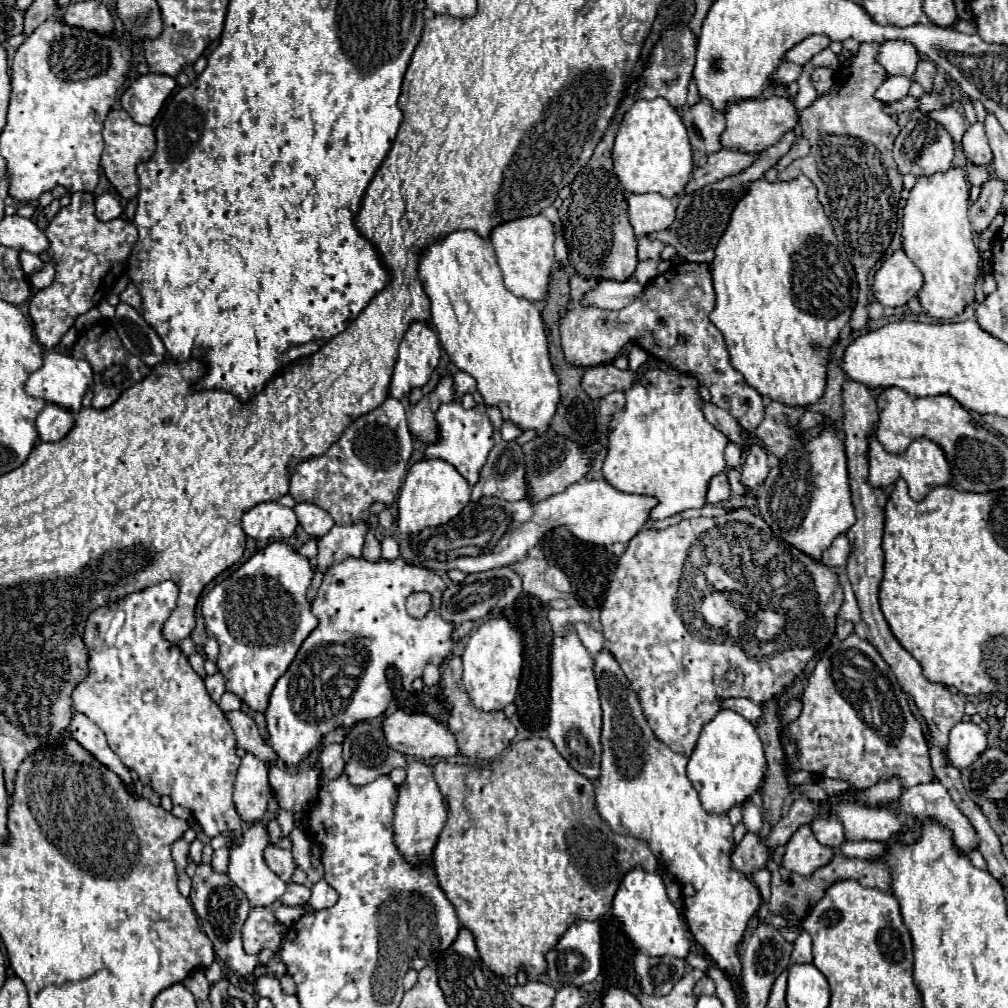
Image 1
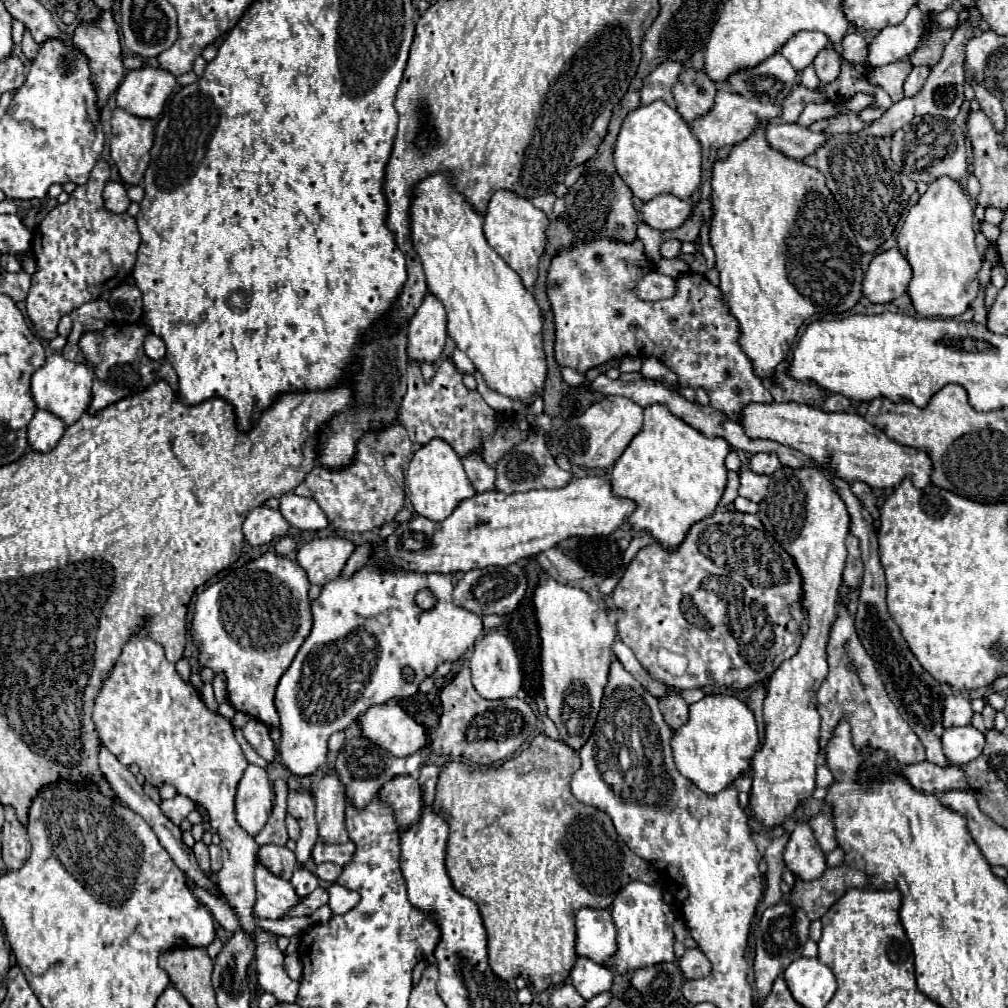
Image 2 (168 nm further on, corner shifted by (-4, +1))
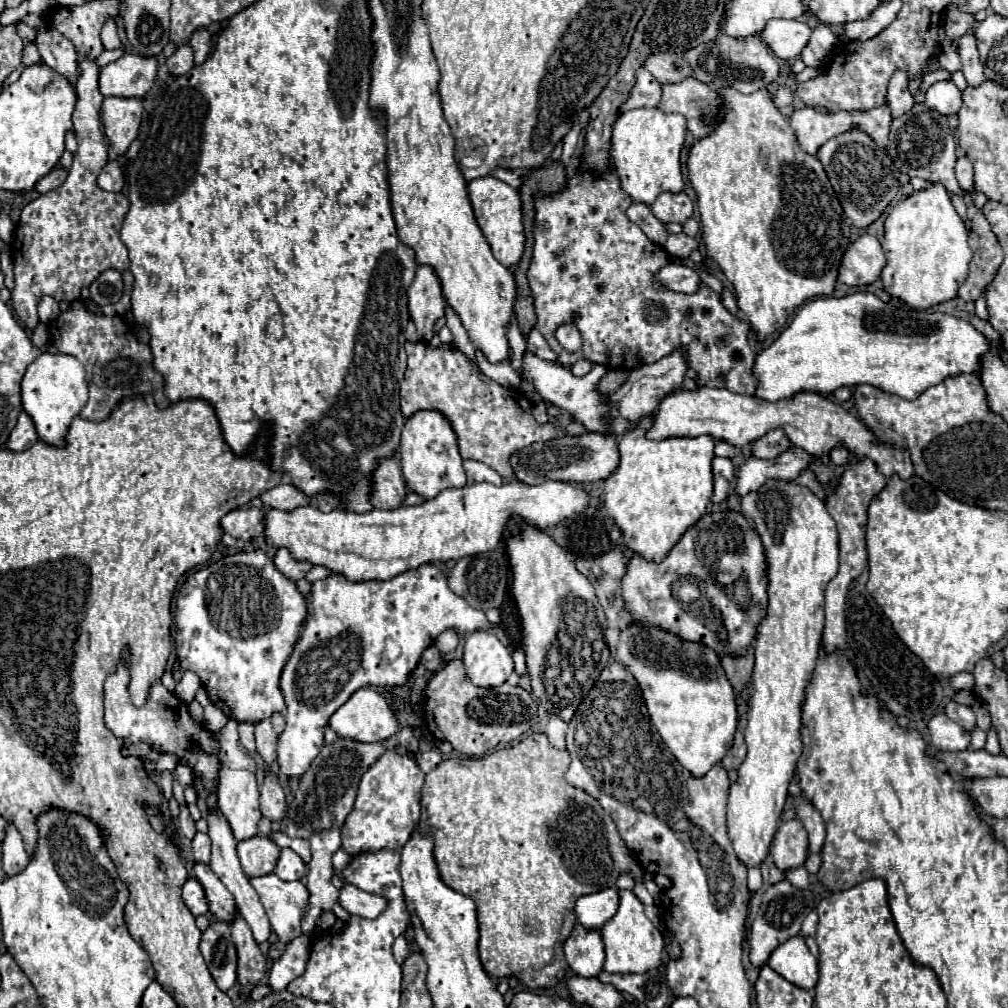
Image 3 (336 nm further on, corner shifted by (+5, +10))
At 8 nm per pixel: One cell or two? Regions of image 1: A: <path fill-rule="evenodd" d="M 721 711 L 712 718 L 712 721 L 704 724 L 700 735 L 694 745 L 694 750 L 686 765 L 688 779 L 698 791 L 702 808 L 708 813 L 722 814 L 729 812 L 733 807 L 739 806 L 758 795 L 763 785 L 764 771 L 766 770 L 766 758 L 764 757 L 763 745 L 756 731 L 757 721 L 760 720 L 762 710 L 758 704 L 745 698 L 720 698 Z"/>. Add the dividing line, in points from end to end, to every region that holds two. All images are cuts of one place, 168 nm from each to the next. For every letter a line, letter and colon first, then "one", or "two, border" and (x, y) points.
A: two, border (721, 708), (729, 708), (739, 712), (754, 726)

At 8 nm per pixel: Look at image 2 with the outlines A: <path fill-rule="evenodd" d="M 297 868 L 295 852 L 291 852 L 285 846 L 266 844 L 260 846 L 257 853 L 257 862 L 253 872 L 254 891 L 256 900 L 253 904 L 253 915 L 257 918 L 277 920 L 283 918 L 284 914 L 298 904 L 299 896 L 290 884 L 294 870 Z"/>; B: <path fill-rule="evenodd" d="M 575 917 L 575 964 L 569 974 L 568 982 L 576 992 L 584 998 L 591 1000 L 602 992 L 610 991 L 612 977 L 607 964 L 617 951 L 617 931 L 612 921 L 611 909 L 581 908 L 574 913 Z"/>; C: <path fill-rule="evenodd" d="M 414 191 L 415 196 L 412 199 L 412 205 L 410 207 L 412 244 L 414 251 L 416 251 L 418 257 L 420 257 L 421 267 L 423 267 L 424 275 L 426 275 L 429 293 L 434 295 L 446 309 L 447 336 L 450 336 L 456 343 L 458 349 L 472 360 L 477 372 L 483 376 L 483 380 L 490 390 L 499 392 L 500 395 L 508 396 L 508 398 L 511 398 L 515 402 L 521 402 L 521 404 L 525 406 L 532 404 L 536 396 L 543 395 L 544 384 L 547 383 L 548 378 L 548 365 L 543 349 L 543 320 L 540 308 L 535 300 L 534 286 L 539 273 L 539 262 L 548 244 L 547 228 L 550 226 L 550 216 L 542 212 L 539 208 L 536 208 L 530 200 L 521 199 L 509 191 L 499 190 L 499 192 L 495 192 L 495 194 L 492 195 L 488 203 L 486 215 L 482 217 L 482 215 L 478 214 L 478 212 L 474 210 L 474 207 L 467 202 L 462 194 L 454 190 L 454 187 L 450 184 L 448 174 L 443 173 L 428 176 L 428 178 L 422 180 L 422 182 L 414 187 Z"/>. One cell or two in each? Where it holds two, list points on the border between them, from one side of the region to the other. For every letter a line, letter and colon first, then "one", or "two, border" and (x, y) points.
A: two, border (257, 861), (273, 873), (289, 881)
B: two, border (575, 959), (589, 958), (595, 963), (605, 965)
C: two, border (483, 216), (482, 231), (488, 245), (520, 278), (523, 285), (533, 293)

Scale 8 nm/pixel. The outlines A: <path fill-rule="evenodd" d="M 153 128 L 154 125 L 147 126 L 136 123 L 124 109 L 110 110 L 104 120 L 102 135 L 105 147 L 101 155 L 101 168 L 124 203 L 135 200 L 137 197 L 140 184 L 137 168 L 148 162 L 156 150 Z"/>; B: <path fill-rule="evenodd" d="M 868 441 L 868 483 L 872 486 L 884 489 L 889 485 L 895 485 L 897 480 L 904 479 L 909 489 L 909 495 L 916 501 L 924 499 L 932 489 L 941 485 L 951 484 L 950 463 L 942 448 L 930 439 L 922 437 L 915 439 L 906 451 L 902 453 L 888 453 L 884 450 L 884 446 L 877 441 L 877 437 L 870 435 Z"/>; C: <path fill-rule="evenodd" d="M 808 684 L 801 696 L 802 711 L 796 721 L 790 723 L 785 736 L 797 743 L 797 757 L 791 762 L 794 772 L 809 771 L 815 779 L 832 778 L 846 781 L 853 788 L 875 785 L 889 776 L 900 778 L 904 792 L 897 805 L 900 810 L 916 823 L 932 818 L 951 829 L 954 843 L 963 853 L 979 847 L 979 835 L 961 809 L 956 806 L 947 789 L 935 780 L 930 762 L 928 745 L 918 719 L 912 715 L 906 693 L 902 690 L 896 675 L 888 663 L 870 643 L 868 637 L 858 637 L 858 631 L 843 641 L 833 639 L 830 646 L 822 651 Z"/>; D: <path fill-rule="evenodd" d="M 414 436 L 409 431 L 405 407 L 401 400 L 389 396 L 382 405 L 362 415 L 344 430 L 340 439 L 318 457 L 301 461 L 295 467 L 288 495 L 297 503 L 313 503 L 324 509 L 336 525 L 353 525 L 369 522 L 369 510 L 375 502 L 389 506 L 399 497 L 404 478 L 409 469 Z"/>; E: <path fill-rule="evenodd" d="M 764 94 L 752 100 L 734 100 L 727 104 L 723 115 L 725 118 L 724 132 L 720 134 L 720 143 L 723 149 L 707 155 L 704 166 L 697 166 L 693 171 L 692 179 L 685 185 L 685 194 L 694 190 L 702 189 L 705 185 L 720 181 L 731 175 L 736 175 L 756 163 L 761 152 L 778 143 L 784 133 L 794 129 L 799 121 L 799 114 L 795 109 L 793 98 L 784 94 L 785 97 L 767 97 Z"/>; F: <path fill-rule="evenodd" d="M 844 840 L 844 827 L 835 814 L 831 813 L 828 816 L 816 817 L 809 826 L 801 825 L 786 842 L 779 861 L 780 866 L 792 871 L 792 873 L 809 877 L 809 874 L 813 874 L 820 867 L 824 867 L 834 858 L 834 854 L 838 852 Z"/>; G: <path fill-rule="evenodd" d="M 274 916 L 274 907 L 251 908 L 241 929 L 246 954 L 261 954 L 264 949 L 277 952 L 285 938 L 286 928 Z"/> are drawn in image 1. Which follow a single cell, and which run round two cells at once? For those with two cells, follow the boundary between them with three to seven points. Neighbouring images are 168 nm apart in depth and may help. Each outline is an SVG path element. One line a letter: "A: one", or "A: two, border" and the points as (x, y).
A: one
B: one
C: two, border (934, 780), (919, 783), (904, 788)
D: one
E: two, border (723, 147), (739, 147), (745, 151), (760, 152)
F: two, border (809, 826), (813, 836), (819, 842), (837, 851)
G: one

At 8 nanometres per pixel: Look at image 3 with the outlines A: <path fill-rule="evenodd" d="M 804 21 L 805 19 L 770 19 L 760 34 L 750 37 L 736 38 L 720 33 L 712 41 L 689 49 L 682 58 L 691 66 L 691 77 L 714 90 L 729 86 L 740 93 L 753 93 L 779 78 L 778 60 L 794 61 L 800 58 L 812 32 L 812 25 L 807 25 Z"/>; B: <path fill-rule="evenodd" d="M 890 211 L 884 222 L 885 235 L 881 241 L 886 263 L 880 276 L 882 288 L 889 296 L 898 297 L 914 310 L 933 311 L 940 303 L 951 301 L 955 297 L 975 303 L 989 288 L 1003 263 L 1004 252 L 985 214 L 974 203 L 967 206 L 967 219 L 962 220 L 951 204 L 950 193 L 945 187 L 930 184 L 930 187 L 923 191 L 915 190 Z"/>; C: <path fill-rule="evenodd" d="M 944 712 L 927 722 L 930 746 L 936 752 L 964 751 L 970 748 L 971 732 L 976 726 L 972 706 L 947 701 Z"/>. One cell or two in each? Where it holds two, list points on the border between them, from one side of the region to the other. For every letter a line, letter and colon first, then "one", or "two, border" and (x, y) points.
A: two, border (760, 34), (760, 38), (778, 59)
B: two, border (964, 220), (963, 223), (971, 257), (966, 279), (958, 287), (958, 296)
C: two, border (943, 712), (957, 722), (970, 732)

